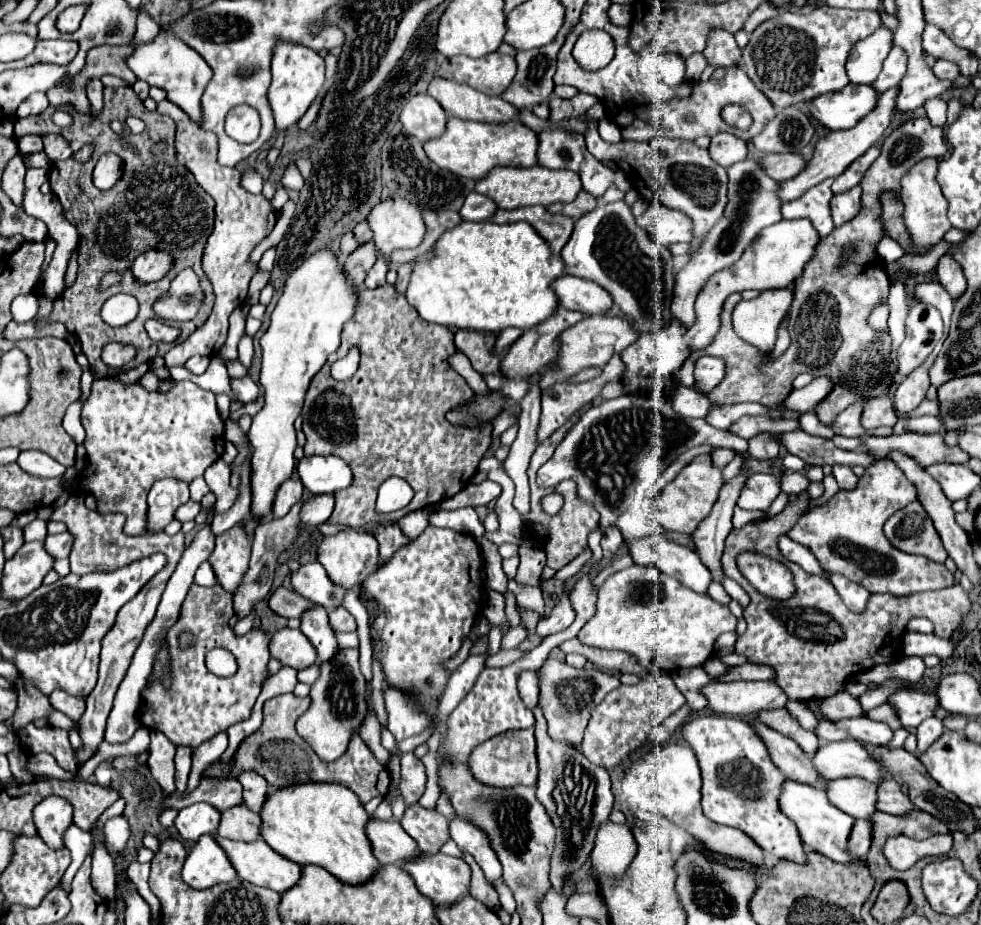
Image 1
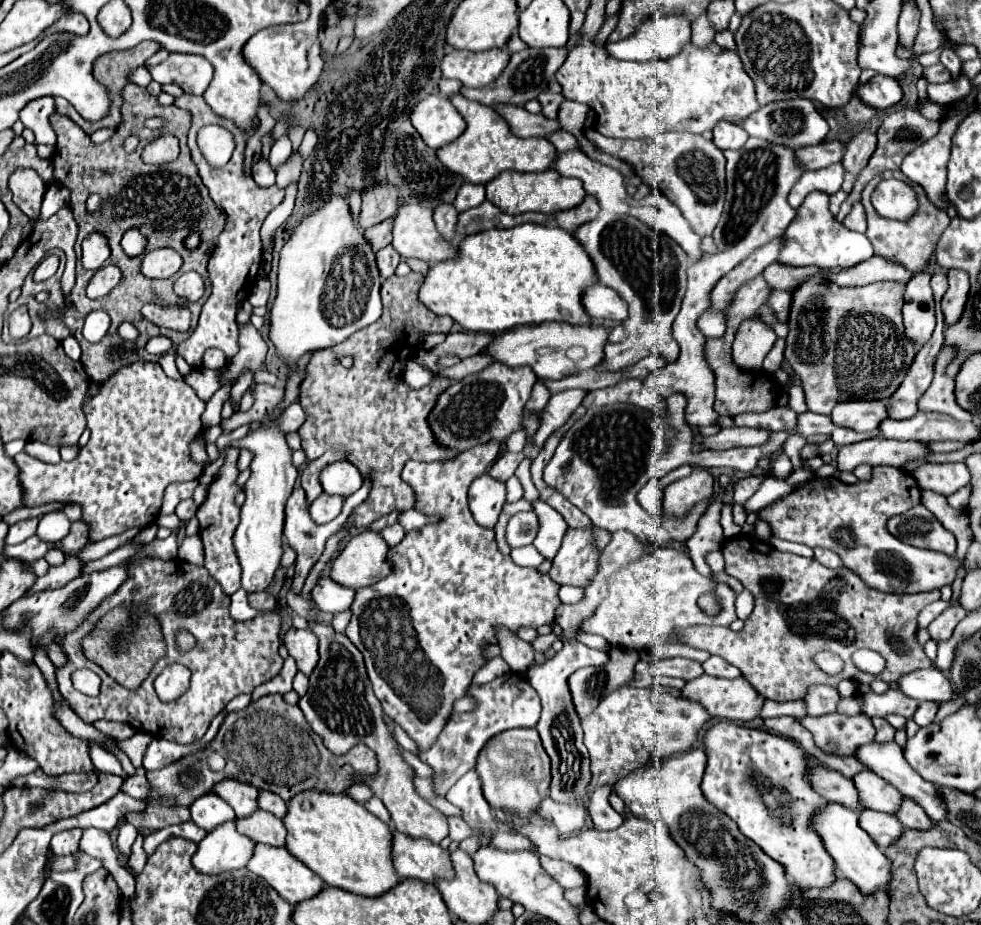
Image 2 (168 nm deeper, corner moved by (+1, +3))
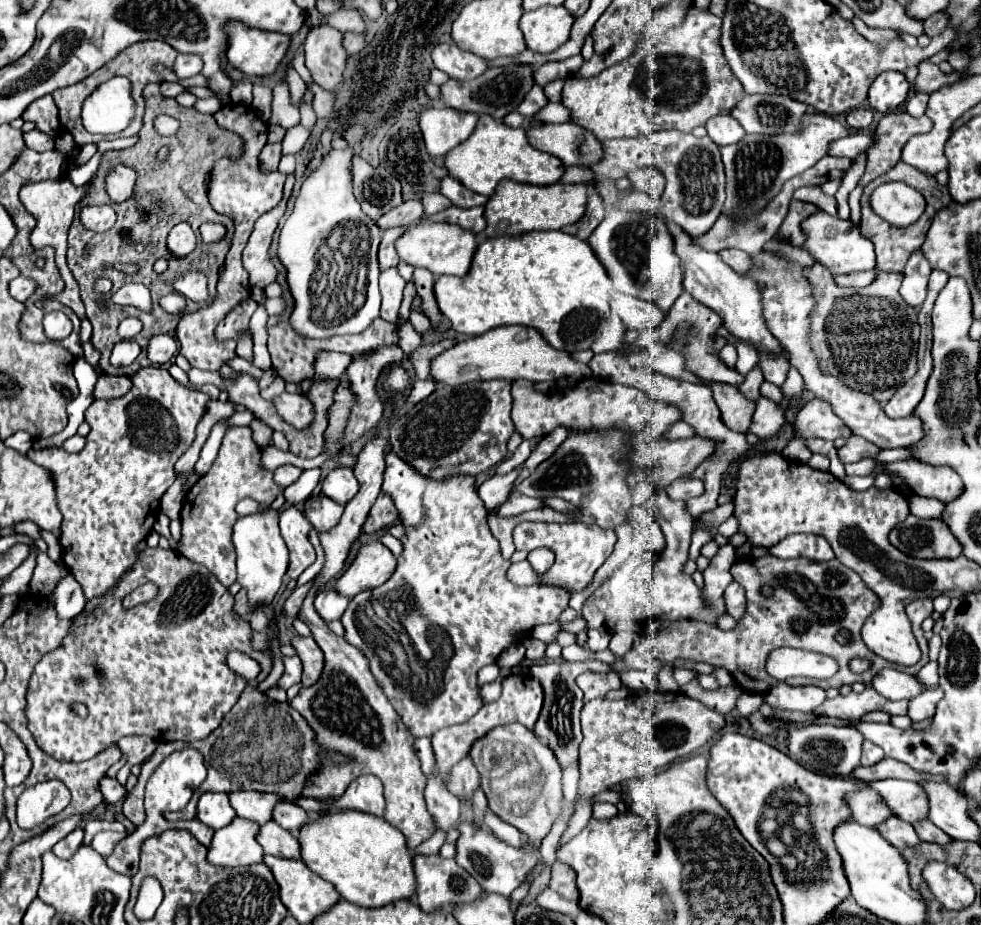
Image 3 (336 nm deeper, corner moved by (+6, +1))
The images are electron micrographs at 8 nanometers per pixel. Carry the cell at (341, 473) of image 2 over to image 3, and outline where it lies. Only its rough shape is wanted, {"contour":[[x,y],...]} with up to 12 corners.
{"contour":[[348,467],[328,473],[322,493],[346,505],[358,493]]}

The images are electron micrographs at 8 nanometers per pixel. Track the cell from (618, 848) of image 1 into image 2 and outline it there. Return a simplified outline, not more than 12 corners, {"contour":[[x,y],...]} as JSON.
{"contour":[[611,785],[593,791],[589,815],[599,831],[617,829],[623,817],[609,805]]}

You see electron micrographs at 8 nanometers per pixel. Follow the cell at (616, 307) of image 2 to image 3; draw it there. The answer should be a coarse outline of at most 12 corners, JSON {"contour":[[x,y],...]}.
{"contour":[[612,295],[610,307],[630,331],[650,331],[666,319],[656,303]]}

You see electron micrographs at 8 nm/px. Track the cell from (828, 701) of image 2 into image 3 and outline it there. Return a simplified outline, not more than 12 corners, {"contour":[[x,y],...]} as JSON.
{"contour":[[778,683],[764,695],[770,707],[814,711],[826,699],[816,685]]}

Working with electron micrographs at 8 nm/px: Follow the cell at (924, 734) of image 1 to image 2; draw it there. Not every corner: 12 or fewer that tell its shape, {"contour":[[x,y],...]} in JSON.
{"contour":[[925,701],[919,705],[913,721],[927,727],[935,721],[939,703]]}

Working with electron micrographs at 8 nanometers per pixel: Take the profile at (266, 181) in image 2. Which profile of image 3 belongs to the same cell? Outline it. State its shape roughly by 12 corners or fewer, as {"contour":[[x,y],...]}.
{"contour":[[268,143],[260,153],[262,171],[276,171],[282,147]]}

